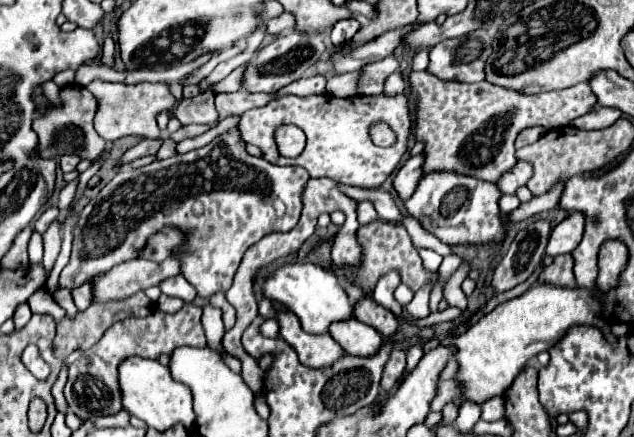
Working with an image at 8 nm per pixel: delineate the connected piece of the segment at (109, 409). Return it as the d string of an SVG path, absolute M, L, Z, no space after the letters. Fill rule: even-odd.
M187 303L177 313L153 311L147 317L127 317L119 323L113 323L103 339L87 349L71 367L69 379L65 385L65 399L69 403L69 411L73 411L81 419L93 419L101 415L113 415L123 409L117 369L119 363L127 357L143 357L143 359L159 359L159 355L171 355L177 347L207 347L207 337L201 327L201 309L199 305Z

